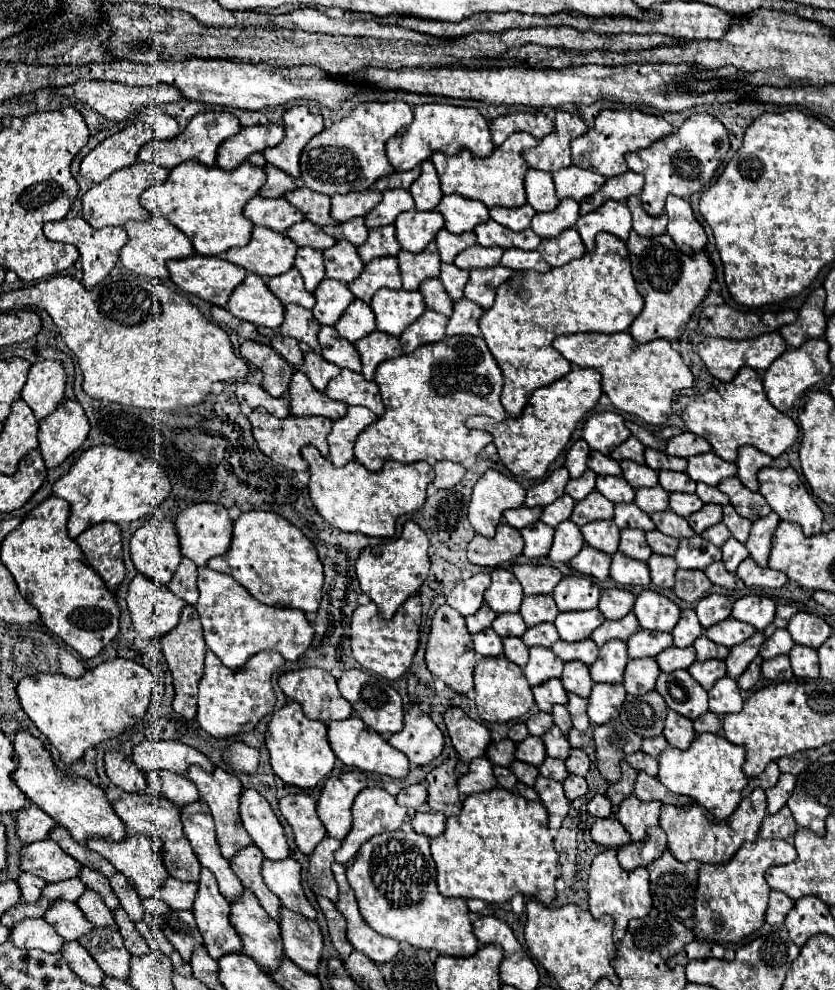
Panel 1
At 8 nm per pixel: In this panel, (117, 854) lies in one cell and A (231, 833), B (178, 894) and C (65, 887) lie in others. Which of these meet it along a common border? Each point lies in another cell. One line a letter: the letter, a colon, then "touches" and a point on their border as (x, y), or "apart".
A: apart
B: touches (162, 884)
C: apart

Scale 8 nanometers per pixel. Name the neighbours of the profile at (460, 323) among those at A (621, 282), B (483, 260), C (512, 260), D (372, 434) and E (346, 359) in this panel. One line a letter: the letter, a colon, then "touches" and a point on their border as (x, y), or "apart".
A: touches (478, 323)
B: apart
C: apart
D: touches (463, 334)
E: apart

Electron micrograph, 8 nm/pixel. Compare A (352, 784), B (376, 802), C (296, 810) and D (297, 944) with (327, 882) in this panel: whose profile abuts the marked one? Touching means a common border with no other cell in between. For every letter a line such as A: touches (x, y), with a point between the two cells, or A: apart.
A: touches (334, 837)
B: touches (336, 850)
C: touches (316, 845)
D: apart

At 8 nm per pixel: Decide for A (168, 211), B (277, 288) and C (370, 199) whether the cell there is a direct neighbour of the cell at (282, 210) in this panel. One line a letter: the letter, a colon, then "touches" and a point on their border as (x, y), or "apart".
A: touches (244, 207)
B: apart
C: apart

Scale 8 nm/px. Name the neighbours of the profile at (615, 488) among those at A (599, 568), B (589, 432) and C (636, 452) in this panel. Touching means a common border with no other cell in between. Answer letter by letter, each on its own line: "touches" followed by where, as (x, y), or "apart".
A: apart
B: apart
C: apart

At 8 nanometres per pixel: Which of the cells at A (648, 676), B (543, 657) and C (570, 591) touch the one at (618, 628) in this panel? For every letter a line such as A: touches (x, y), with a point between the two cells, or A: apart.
A: apart
B: apart
C: apart

